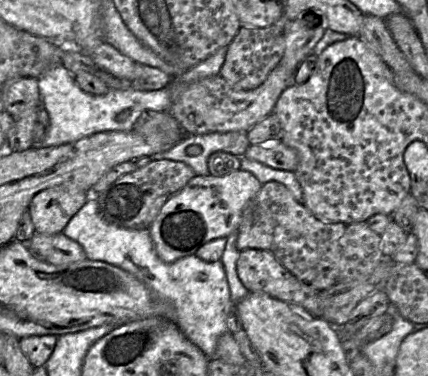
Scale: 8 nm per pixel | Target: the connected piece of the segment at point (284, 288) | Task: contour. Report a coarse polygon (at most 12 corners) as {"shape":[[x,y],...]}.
{"shape":[[240,251],[236,271],[265,293],[322,318],[320,294],[270,252]]}

